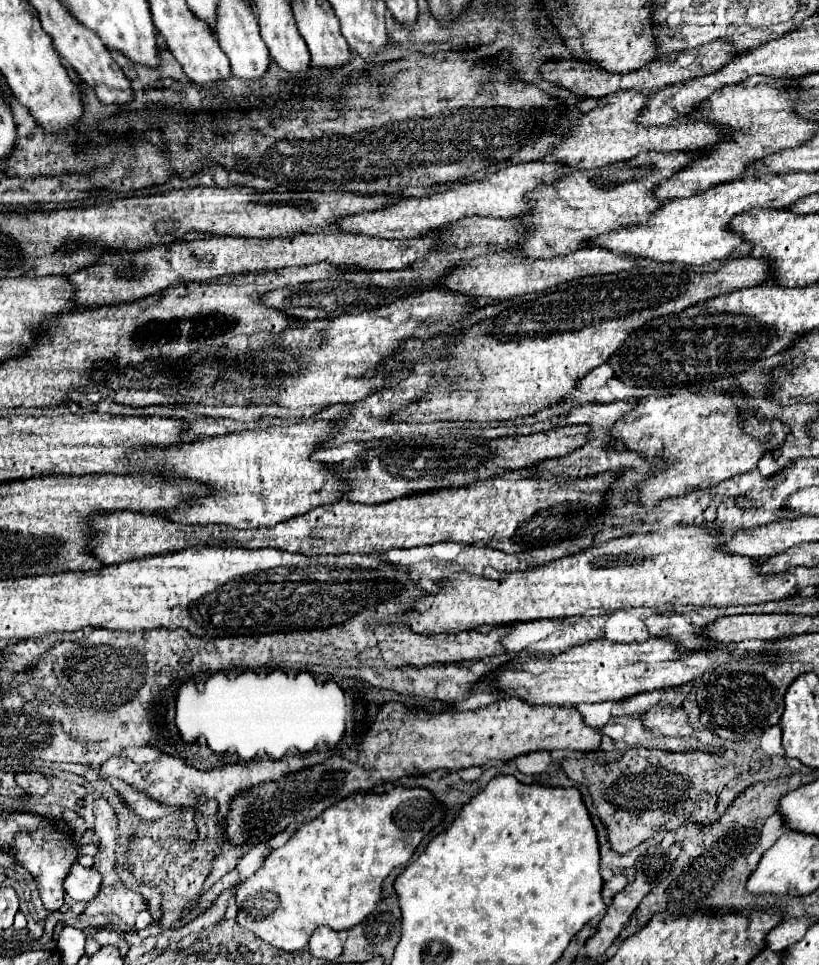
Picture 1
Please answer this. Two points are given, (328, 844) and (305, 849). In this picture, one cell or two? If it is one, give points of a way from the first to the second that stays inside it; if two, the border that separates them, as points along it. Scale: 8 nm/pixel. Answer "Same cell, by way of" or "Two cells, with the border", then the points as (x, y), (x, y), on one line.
Same cell, by way of (326, 838)

